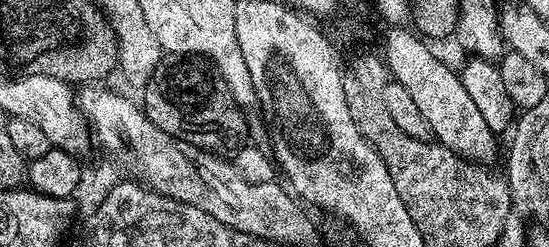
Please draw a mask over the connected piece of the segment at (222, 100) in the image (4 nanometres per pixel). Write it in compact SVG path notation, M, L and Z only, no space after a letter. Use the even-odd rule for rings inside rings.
M199 55L162 58L155 73L145 84L143 94L145 94L145 103L143 102L145 116L163 133L187 141L191 145L195 145L200 151L212 151L214 155L222 157L236 153L246 146L248 139L245 138L249 135L249 127L245 124L246 112L235 101L231 89L227 89L227 81L223 81L216 66L209 60L203 59Z

